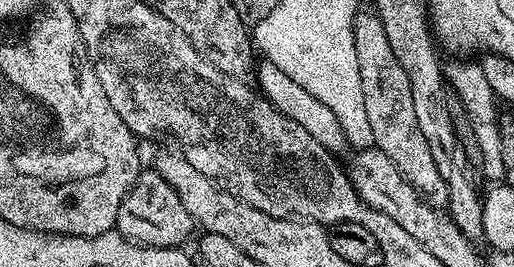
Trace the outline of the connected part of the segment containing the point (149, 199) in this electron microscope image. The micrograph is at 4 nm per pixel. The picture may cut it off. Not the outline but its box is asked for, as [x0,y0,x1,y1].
[116,169,196,248]

